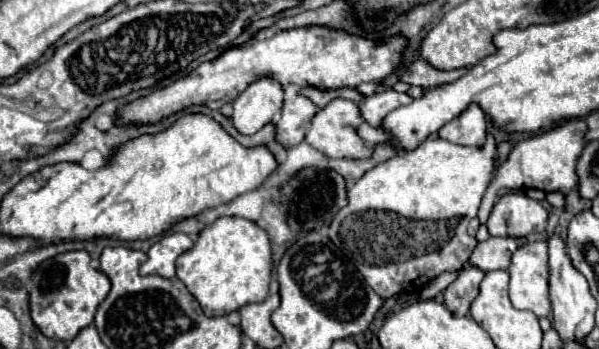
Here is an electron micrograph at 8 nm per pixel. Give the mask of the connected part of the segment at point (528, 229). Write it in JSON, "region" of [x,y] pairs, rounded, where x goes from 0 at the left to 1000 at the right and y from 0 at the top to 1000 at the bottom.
{"region":[[[848,553],[828,576],[811,645],[818,673],[828,679],[878,679],[885,668],[905,668],[912,628],[915,605],[898,576],[875,553]]]}

